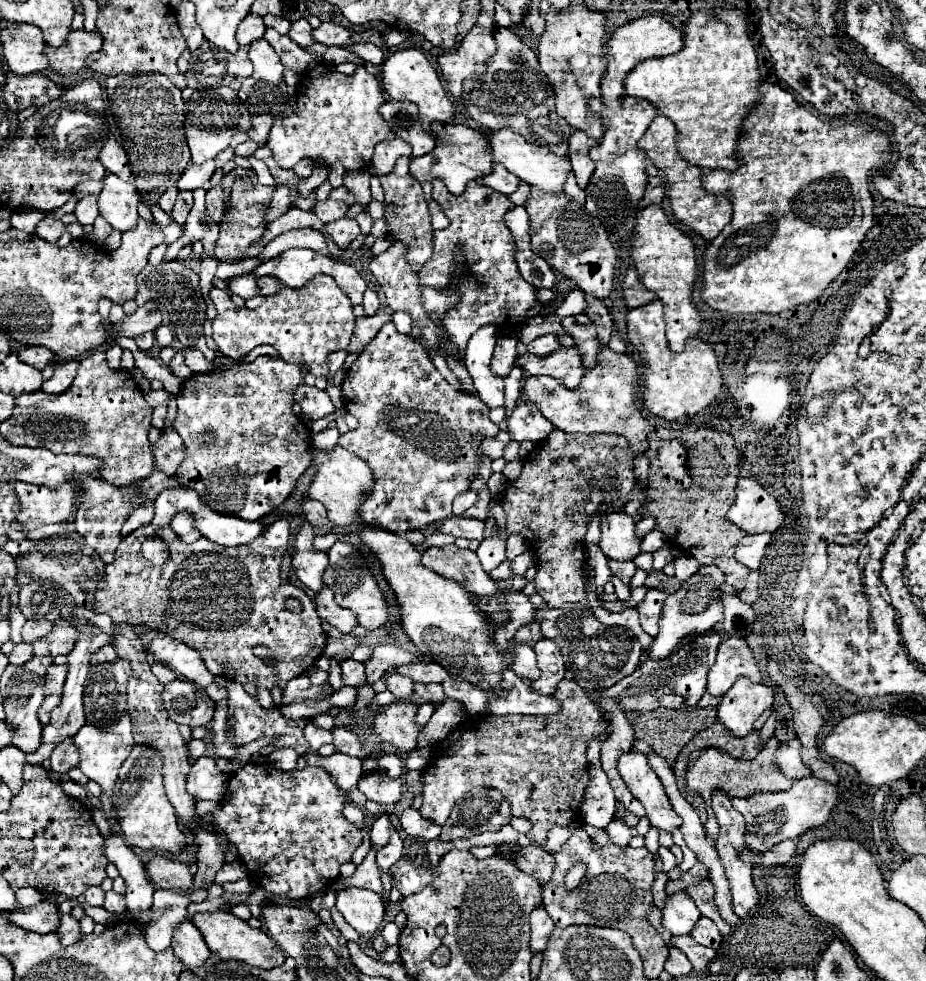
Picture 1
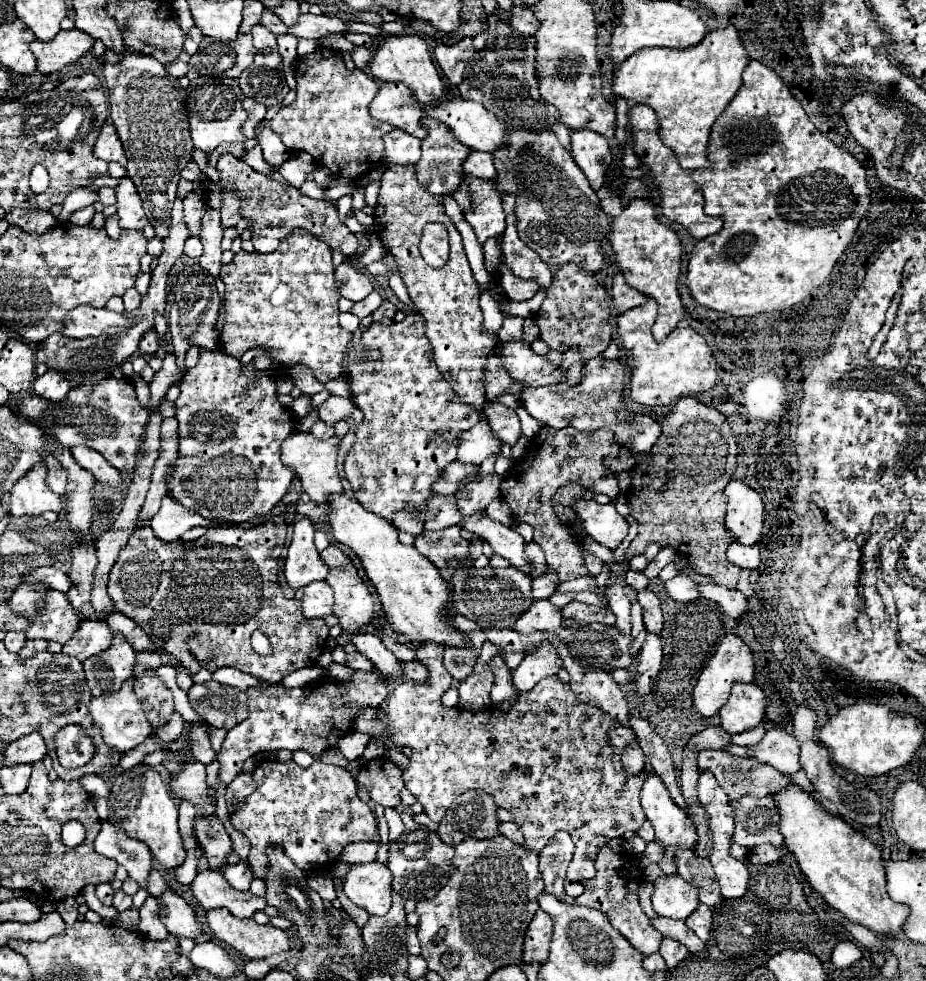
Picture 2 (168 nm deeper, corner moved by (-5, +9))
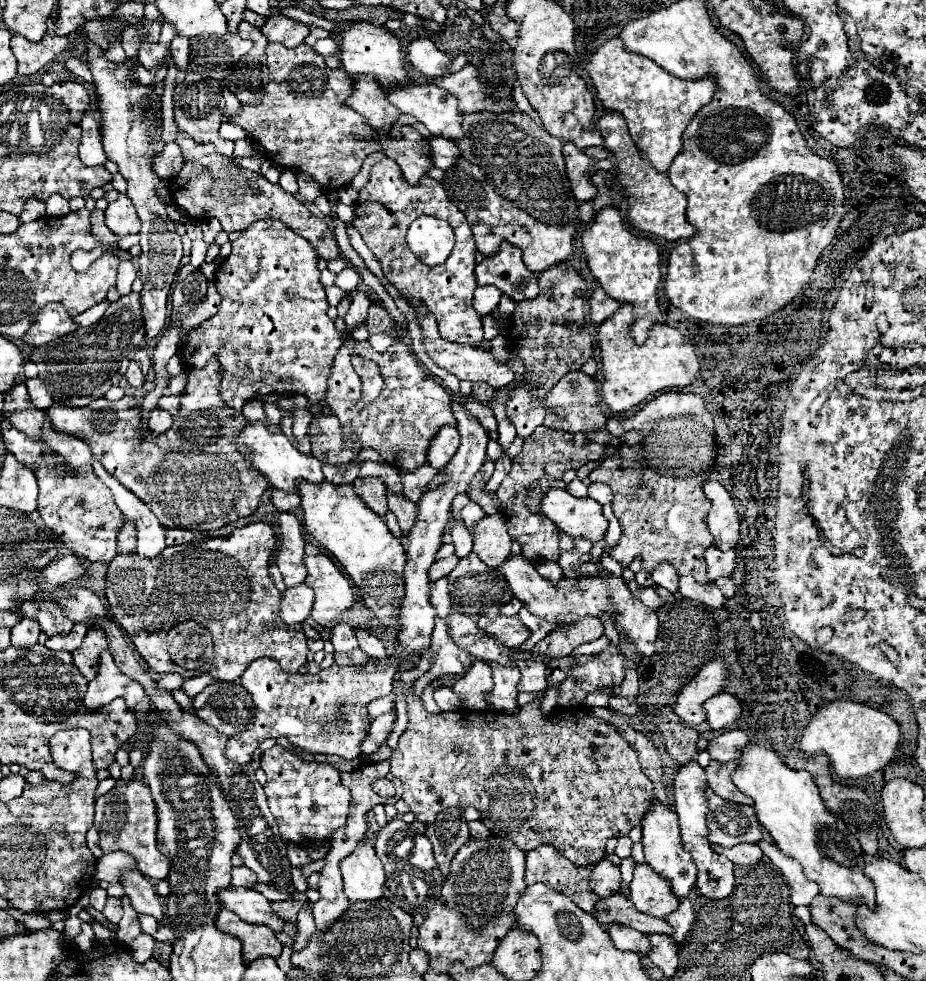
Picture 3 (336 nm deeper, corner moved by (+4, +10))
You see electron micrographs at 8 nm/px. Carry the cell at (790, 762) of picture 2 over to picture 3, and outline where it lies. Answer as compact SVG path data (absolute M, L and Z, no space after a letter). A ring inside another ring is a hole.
M727 730L707 742L707 752L711 760L737 760L739 752L747 746L749 736L743 730Z

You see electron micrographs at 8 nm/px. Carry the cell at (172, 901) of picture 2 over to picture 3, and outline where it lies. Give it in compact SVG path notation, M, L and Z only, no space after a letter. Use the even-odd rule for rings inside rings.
M125 870L119 882L125 888L131 906L139 914L151 914L157 920L165 918L165 904L157 894L153 894L153 884L149 882L149 878L141 876L141 872L137 870Z

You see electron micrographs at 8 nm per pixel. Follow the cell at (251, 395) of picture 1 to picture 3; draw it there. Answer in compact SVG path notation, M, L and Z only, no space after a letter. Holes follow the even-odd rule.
M211 358L205 364L205 368L187 370L187 376L189 376L189 382L181 394L181 408L173 420L173 426L159 436L147 434L147 444L151 444L151 448L143 448L143 452L131 452L131 444L135 444L139 436L141 440L145 438L145 434L141 434L143 426L141 426L139 404L131 396L123 396L117 402L99 398L85 408L69 408L69 406L55 404L51 410L47 410L47 416L51 418L57 430L83 438L91 446L93 456L99 458L99 462L107 468L107 472L111 472L127 490L139 496L157 516L161 526L209 532L209 530L223 528L225 524L241 516L253 514L259 506L261 494L267 490L267 480L263 480L259 472L251 470L251 464L243 460L243 454L239 454L235 446L235 436L245 428L247 420L239 410L223 406L223 400L219 396L219 380L221 380L219 360Z

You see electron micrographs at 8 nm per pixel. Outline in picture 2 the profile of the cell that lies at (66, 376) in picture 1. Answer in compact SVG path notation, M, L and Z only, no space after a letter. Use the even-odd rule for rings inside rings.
M50 369L46 375L36 377L36 381L32 385L32 391L36 395L40 395L40 397L46 397L46 399L52 399L52 401L60 401L70 391L70 383L68 383L68 377L64 373Z

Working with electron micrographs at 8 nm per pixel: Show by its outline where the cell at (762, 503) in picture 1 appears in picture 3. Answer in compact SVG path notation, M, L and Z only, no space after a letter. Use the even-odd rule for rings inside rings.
M707 480L703 494L711 500L707 526L715 538L715 546L723 552L735 548L739 544L739 514L733 496L717 480Z

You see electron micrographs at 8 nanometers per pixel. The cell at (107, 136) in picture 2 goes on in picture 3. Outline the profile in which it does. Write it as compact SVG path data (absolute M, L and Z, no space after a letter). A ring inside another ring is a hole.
M85 114L81 118L81 130L83 136L79 140L79 158L85 166L101 166L107 162L107 156L103 152L99 124L91 114Z

